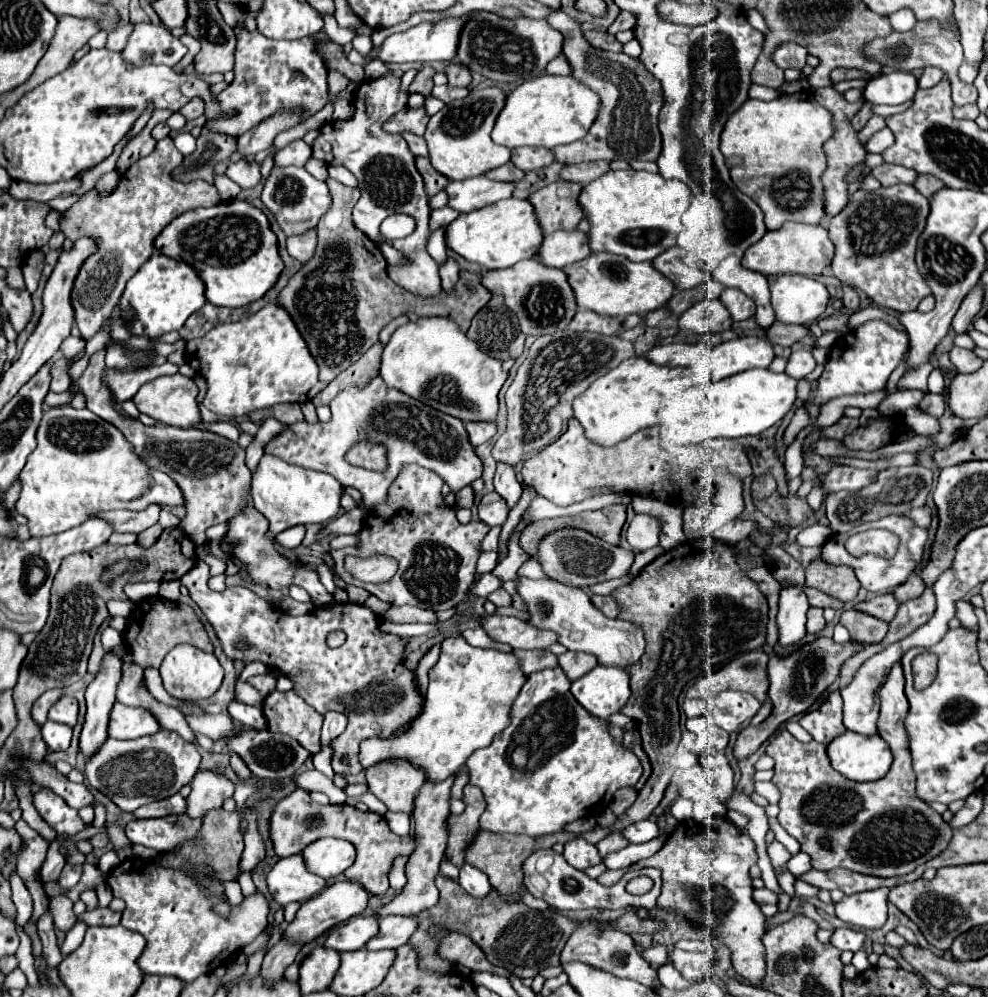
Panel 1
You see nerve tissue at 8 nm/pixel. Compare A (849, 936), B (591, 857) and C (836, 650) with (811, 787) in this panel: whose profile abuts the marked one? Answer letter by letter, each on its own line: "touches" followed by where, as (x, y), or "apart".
A: apart
B: apart
C: touches (774, 733)

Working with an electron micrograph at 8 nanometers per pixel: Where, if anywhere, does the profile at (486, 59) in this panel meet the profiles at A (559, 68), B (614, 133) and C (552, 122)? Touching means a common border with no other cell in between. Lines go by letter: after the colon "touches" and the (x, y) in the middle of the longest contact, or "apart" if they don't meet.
A: touches (551, 60)
B: touches (557, 30)
C: touches (530, 78)

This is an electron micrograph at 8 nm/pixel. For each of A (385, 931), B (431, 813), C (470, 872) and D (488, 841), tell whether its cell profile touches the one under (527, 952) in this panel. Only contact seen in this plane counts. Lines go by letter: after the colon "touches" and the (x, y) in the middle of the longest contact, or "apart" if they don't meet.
A: touches (415, 930)
B: touches (438, 897)
C: touches (470, 893)
D: touches (503, 896)

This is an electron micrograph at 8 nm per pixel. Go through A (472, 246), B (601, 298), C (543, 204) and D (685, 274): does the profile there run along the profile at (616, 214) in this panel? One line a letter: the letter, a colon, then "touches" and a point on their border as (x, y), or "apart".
A: apart
B: touches (622, 256)
C: touches (579, 204)
D: touches (661, 254)

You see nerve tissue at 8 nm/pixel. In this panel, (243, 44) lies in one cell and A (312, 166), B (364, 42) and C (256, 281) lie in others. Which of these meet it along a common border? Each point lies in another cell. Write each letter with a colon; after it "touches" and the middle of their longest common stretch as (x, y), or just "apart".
A: apart
B: apart
C: apart

